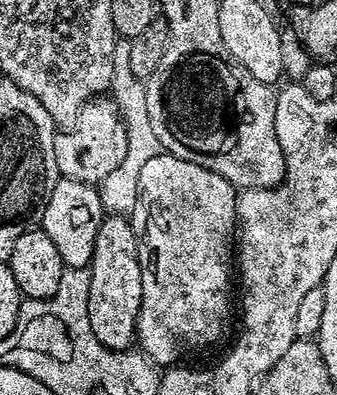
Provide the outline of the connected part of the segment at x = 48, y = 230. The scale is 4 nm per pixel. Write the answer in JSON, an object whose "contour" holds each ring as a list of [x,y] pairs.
{"contour":[[[66,178],[56,179],[52,183],[41,217],[41,227],[49,238],[53,238],[53,246],[57,246],[57,254],[61,254],[66,267],[87,268],[90,265],[97,230],[105,215],[103,204],[105,200],[99,195],[98,187]]]}

